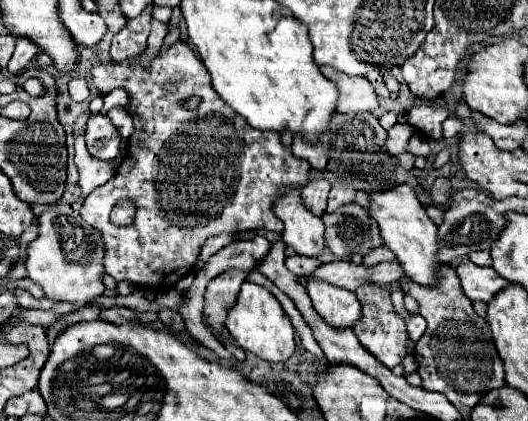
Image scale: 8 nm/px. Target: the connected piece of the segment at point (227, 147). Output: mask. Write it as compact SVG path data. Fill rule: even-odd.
M179 41L167 53L157 55L149 69L143 69L137 59L129 59L123 63L111 61L107 65L97 65L91 69L91 75L93 83L103 95L115 87L123 87L133 97L131 107L127 109L135 123L135 133L129 139L129 153L133 155L125 157L117 169L117 175L105 185L97 187L81 207L81 217L103 235L103 265L107 275L111 275L115 281L129 281L141 287L151 287L153 283L157 289L169 289L183 275L191 273L203 243L211 235L235 235L249 229L283 233L283 223L273 213L273 203L283 193L287 195L301 189L309 181L309 163L295 159L291 149L281 145L279 135L255 133L255 129L251 129L243 117L235 115L235 111L215 93L205 65L187 43ZM191 95L201 99L201 105L195 111L187 111L179 105L181 99ZM121 199L129 199L137 207L135 221L129 227L115 227L109 221L109 213Z

